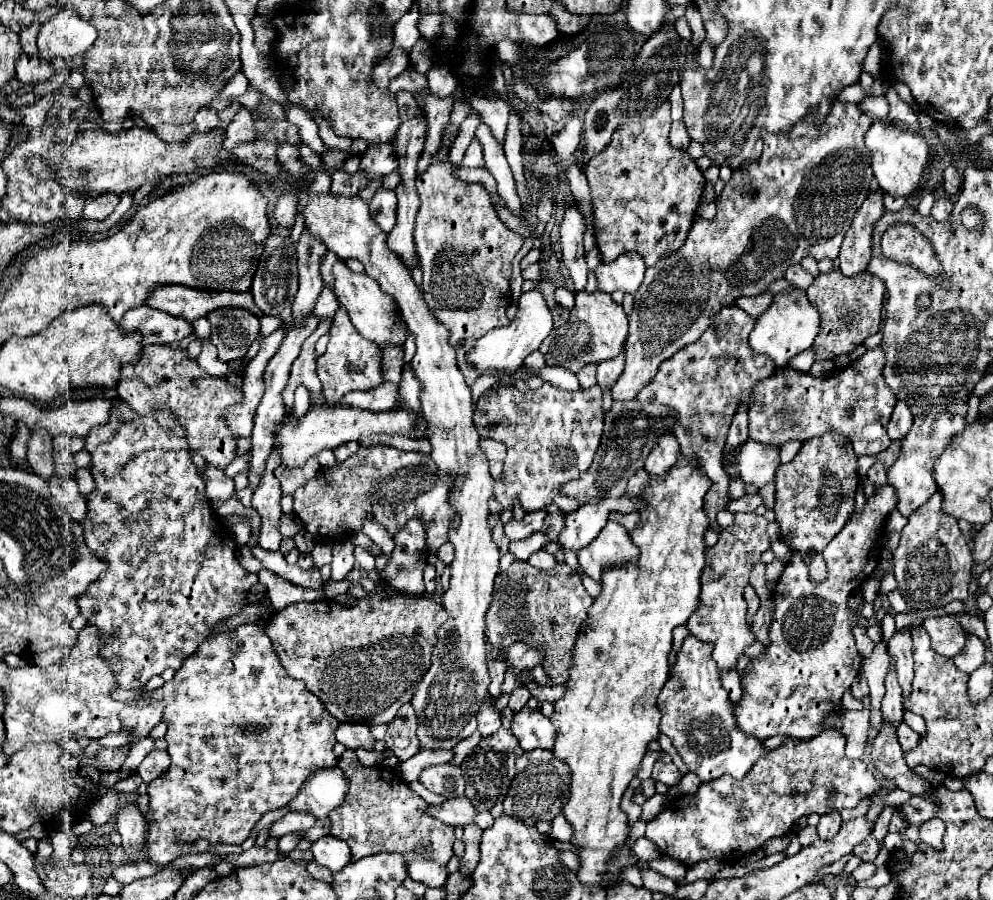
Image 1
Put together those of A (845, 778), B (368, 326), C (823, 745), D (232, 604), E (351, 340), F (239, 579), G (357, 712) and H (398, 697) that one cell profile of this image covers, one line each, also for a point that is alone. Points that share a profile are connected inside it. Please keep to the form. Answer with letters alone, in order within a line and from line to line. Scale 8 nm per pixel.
A C
B
D F
E
G H

